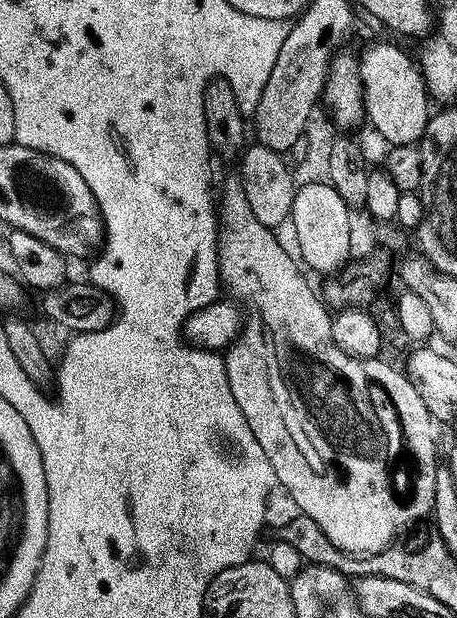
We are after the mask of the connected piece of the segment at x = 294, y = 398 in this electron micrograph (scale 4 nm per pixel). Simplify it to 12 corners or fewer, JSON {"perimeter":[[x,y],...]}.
{"perimeter":[[239,178],[228,387],[299,514],[376,554],[429,518],[436,422],[353,357]]}

